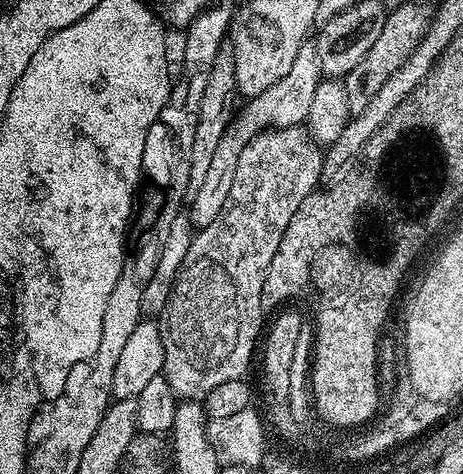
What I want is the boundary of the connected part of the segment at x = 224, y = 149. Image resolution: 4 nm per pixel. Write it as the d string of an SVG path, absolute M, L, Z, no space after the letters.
M307 42L299 46L299 54L295 57L295 63L291 70L275 82L275 86L267 86L257 96L246 99L245 109L238 111L233 120L227 126L223 139L219 146L215 146L215 154L211 157L211 166L207 175L203 177L203 187L199 194L191 197L191 203L187 208L187 215L194 229L206 228L211 222L215 222L219 210L223 210L223 202L227 202L227 194L231 190L231 182L235 178L235 166L239 166L239 154L255 139L259 133L270 128L296 128L304 125L309 119L311 101L315 98L315 90L319 90L323 73L319 62L319 50L316 43Z

